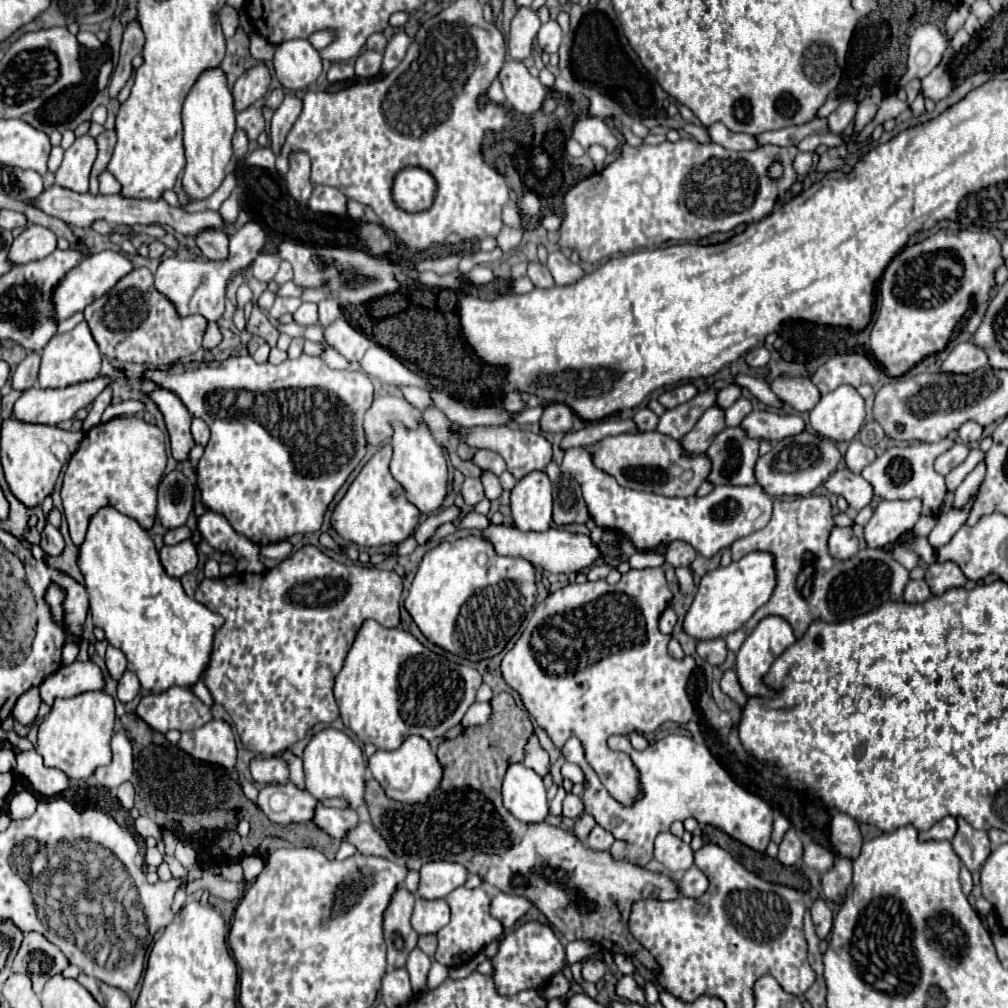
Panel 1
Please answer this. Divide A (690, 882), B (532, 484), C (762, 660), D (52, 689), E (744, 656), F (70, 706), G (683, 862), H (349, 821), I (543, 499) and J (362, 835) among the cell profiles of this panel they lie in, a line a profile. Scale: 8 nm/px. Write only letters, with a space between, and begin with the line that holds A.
A
B I
C E
D
F
G
H
J

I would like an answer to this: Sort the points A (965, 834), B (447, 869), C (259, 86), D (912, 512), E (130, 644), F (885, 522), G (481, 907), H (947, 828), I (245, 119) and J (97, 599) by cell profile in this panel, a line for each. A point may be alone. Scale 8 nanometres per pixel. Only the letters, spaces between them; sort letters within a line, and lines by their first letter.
A
B
C
D F
E J
G
H
I

